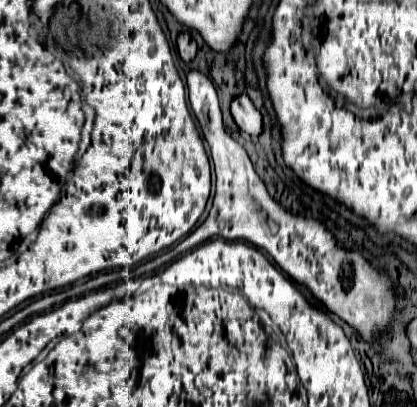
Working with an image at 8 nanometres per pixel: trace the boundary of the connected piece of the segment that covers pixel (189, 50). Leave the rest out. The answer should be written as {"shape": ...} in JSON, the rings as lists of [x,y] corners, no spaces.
{"shape":[[[182,31],[178,35],[176,45],[178,45],[178,53],[180,53],[180,57],[182,57],[184,63],[188,63],[188,61],[194,59],[194,55],[196,55],[196,41],[190,37],[188,31]]]}

